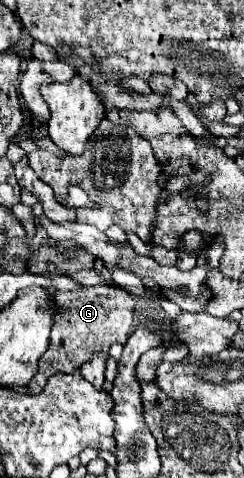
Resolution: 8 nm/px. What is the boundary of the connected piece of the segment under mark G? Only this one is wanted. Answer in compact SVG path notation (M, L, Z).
M96 285L74 291L56 291L52 297L58 305L58 313L52 325L49 347L39 361L40 367L46 367L46 379L58 371L72 373L74 369L80 369L96 353L108 357L108 349L114 341L126 343L134 321L134 299L124 289Z

